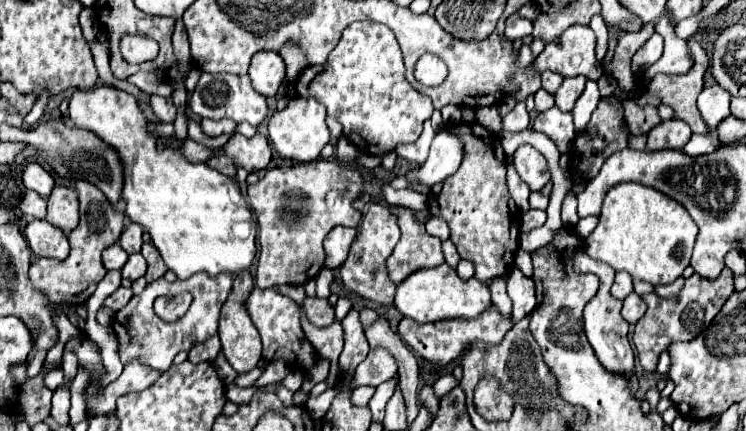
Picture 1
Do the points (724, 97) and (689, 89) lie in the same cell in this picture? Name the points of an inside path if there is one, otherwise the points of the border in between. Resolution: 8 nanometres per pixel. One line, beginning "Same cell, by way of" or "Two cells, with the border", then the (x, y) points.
Two cells, with the border (704, 88), (698, 96), (697, 107), (710, 132)

